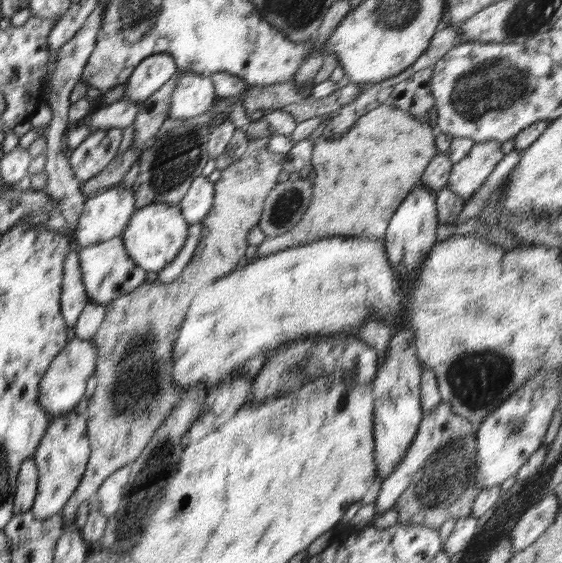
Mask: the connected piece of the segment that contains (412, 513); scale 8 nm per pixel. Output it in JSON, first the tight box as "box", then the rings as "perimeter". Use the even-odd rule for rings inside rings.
{"box":[392,432,481,528],"perimeter":[[[475,432],[452,439],[429,457],[401,492],[392,509],[397,512],[399,524],[438,528],[449,518],[465,518],[470,515],[475,498],[481,492],[475,485],[476,434]]]}

